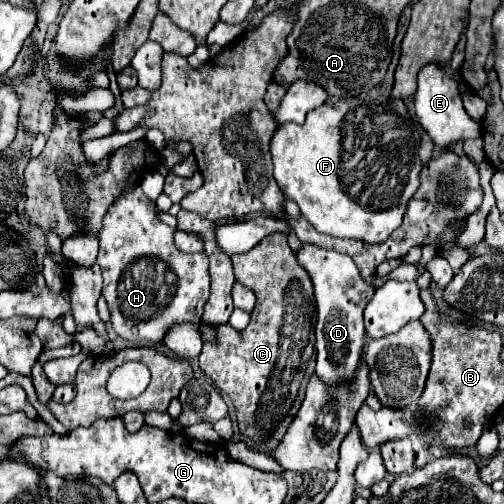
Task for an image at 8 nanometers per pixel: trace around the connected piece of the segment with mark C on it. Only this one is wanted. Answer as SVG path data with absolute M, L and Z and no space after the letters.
M280 232L266 236L244 254L234 254L232 262L236 280L256 294L256 306L244 330L238 332L230 324L216 326L218 344L204 344L200 370L220 392L230 396L242 440L262 444L266 442L266 432L272 432L290 412L306 364L314 354L316 300L308 272L300 268L296 254Z

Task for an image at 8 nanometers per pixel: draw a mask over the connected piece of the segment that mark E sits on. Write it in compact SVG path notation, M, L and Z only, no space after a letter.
M428 64L418 74L418 90L416 90L416 116L424 132L430 136L434 146L438 150L446 150L456 142L480 138L480 122L470 118L470 114L464 110L458 84L450 78L448 70L442 70L440 66Z

